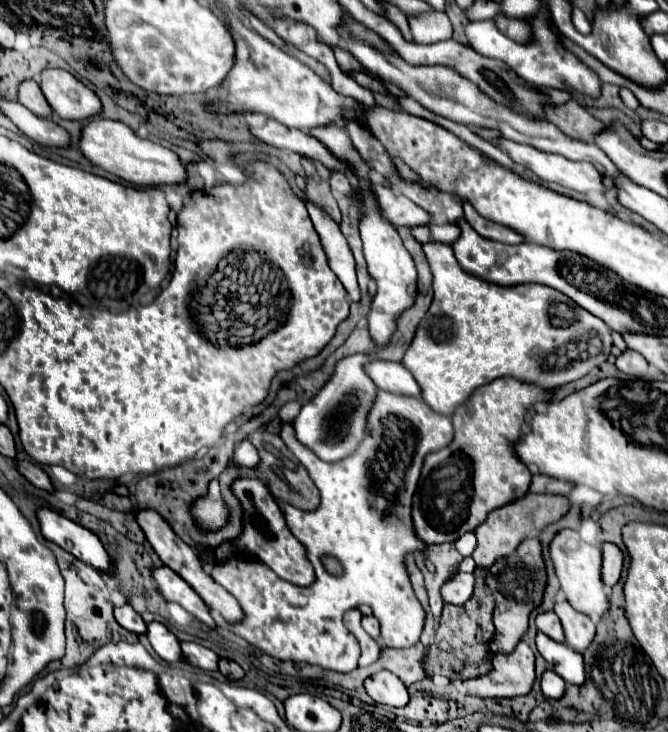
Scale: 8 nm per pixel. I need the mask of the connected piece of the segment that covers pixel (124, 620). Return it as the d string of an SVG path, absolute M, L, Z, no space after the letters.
M124 603L124 605L120 605L120 607L114 607L114 617L116 617L116 621L124 627L124 629L128 629L128 631L132 631L132 633L146 633L146 623L142 621L142 617L132 609L132 605L128 605L128 603Z

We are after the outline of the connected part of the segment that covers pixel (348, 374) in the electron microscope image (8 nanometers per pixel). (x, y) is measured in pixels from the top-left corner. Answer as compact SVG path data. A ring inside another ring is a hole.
M358 353L340 359L330 381L310 403L300 409L298 417L292 421L298 441L322 461L334 463L350 457L350 453L358 449L362 437L366 435L370 405L374 403L378 391L378 387L366 375L366 365L370 363L370 359L374 359L372 353Z

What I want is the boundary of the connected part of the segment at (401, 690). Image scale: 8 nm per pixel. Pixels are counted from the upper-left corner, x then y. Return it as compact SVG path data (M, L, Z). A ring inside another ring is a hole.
M380 671L364 681L366 693L382 705L404 707L408 703L408 691L404 683L390 671Z

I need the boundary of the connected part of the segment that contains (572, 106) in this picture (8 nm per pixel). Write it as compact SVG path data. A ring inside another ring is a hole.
M568 101L558 107L546 107L544 109L546 119L554 123L562 133L566 133L572 139L592 143L594 133L598 129L606 129L606 125L598 119L594 119L584 107L580 107L576 101Z

